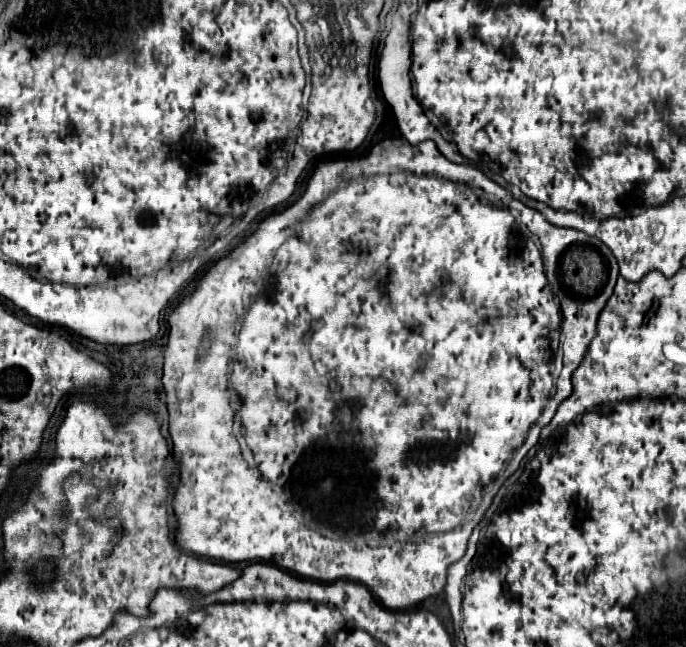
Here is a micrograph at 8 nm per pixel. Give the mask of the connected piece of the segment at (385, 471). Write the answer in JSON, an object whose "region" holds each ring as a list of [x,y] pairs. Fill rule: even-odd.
{"region":[[[389,138],[389,140],[383,140],[383,141],[381,141],[381,142],[379,142],[379,143],[377,143],[377,144],[376,144],[376,145],[374,145],[374,146],[373,146],[373,147],[372,147],[372,148],[371,148],[371,149],[370,149],[370,150],[369,150],[369,152],[368,152],[368,153],[367,153],[367,154],[366,154],[366,155],[364,155],[364,156],[360,156],[360,157],[355,157],[355,159],[354,159],[354,157],[352,157],[352,158],[345,158],[345,157],[337,157],[337,158],[333,158],[333,159],[332,159],[332,158],[331,158],[331,159],[325,159],[325,160],[322,160],[322,161],[321,161],[321,162],[320,162],[320,163],[319,163],[319,164],[318,164],[318,165],[317,165],[317,166],[316,166],[316,167],[315,167],[315,169],[314,169],[314,170],[313,170],[313,173],[312,173],[312,175],[311,175],[311,176],[310,176],[310,178],[309,178],[309,179],[308,179],[308,182],[307,182],[307,188],[306,188],[306,190],[305,190],[305,194],[303,194],[303,196],[301,196],[301,198],[299,198],[299,200],[297,200],[297,202],[295,202],[295,204],[292,204],[292,205],[289,205],[289,206],[288,206],[288,207],[286,207],[286,208],[285,208],[285,209],[284,209],[284,210],[283,210],[283,211],[281,211],[281,212],[279,212],[279,214],[273,214],[273,216],[268,216],[268,217],[266,217],[266,218],[265,218],[265,219],[264,219],[264,220],[262,220],[262,221],[261,221],[261,222],[260,222],[260,223],[259,223],[259,224],[258,224],[258,227],[257,227],[257,232],[255,232],[255,234],[251,234],[251,236],[249,236],[249,238],[247,238],[247,240],[245,240],[245,242],[243,242],[243,244],[239,244],[239,246],[237,246],[237,248],[235,248],[235,250],[233,250],[233,252],[231,252],[231,254],[229,254],[229,258],[223,258],[223,260],[219,260],[219,262],[217,262],[217,264],[215,264],[215,266],[213,266],[213,268],[211,268],[211,270],[209,270],[209,272],[207,272],[207,274],[205,274],[205,276],[203,276],[203,278],[201,278],[201,280],[199,280],[199,284],[197,284],[197,288],[195,288],[195,292],[193,292],[193,294],[189,294],[189,296],[185,296],[185,298],[183,298],[183,300],[181,300],[181,302],[179,302],[179,306],[175,306],[175,308],[173,308],[173,310],[171,310],[171,314],[169,314],[169,344],[167,344],[167,352],[165,352],[165,353],[164,353],[164,359],[165,359],[165,360],[164,360],[164,364],[163,364],[163,388],[164,388],[164,391],[165,391],[165,394],[167,394],[167,410],[169,410],[169,432],[171,432],[171,440],[173,440],[173,454],[175,454],[175,458],[177,458],[177,460],[179,460],[179,464],[181,464],[181,474],[179,474],[179,484],[177,484],[177,488],[175,488],[175,498],[173,498],[173,508],[175,508],[175,514],[177,514],[177,520],[179,520],[179,532],[177,532],[177,542],[179,542],[179,546],[181,546],[181,548],[183,548],[183,550],[185,550],[185,552],[193,552],[193,554],[199,554],[199,556],[209,556],[209,558],[215,558],[215,560],[225,560],[225,562],[253,562],[253,560],[261,560],[261,562],[269,562],[269,564],[273,564],[273,566],[279,566],[279,568],[283,568],[283,570],[289,570],[289,572],[297,572],[297,574],[299,574],[299,576],[303,576],[303,578],[311,578],[311,580],[319,580],[319,582],[321,582],[321,580],[323,580],[323,582],[335,582],[335,580],[353,580],[353,582],[359,582],[359,584],[363,584],[363,586],[367,586],[367,588],[369,588],[369,590],[371,590],[371,592],[373,592],[373,594],[375,594],[375,596],[377,596],[377,600],[379,600],[379,602],[381,602],[381,604],[383,604],[383,606],[385,606],[385,608],[391,608],[391,610],[403,610],[403,608],[411,608],[411,606],[415,606],[415,604],[419,604],[419,602],[421,602],[421,600],[425,600],[425,598],[429,598],[429,596],[435,596],[435,594],[439,594],[439,592],[441,592],[441,590],[443,590],[443,586],[445,586],[445,576],[447,576],[447,568],[449,568],[449,566],[451,566],[451,564],[453,564],[453,562],[457,562],[457,560],[461,560],[461,558],[463,558],[463,554],[465,554],[465,548],[467,548],[467,540],[469,540],[469,536],[471,536],[471,532],[473,532],[473,528],[475,528],[475,526],[477,526],[477,524],[479,524],[479,522],[481,522],[481,520],[483,520],[483,516],[485,516],[485,510],[487,510],[487,508],[489,508],[489,506],[491,506],[491,504],[489,504],[489,502],[487,502],[487,498],[491,498],[491,500],[493,500],[493,494],[485,494],[485,496],[483,496],[483,486],[495,486],[495,490],[499,490],[499,488],[501,488],[501,484],[503,484],[503,482],[505,482],[505,480],[507,480],[507,478],[509,478],[509,476],[511,476],[511,474],[513,474],[513,472],[515,472],[515,470],[517,470],[517,466],[519,466],[519,462],[521,462],[521,458],[523,458],[523,456],[525,456],[525,454],[527,454],[527,452],[529,452],[529,448],[533,448],[533,446],[535,446],[535,444],[537,444],[537,440],[539,440],[539,432],[541,432],[541,430],[543,430],[543,426],[547,426],[547,424],[549,424],[549,422],[551,422],[551,418],[553,418],[553,414],[555,414],[555,410],[557,410],[557,406],[559,406],[559,404],[561,404],[561,403],[562,403],[562,402],[563,402],[563,401],[564,401],[564,400],[565,400],[565,399],[567,399],[567,398],[568,398],[568,397],[569,397],[569,396],[570,396],[570,395],[571,395],[571,393],[572,393],[572,390],[573,390],[573,386],[572,386],[572,382],[571,382],[571,374],[573,374],[573,372],[575,372],[575,370],[577,370],[577,368],[579,368],[579,364],[581,364],[581,362],[583,362],[583,358],[585,358],[585,354],[587,354],[587,350],[589,350],[589,344],[591,344],[591,340],[593,340],[593,336],[595,336],[595,326],[597,326],[597,318],[599,318],[599,312],[601,312],[601,310],[603,310],[603,308],[605,308],[605,304],[607,304],[607,300],[609,300],[609,298],[611,298],[611,294],[613,294],[613,288],[615,288],[615,282],[617,282],[617,276],[619,276],[619,268],[617,268],[617,260],[615,260],[615,256],[613,256],[613,254],[611,254],[611,250],[609,250],[609,248],[607,248],[607,246],[605,246],[605,244],[603,244],[603,246],[601,246],[601,242],[599,242],[599,240],[597,240],[597,238],[593,238],[593,236],[585,236],[585,234],[583,234],[583,232],[577,232],[577,230],[573,230],[573,228],[559,228],[559,226],[553,226],[553,224],[549,224],[549,222],[547,222],[547,220],[545,220],[545,218],[543,218],[543,214],[541,214],[541,212],[537,212],[537,210],[533,210],[533,208],[527,208],[527,206],[525,206],[525,204],[521,204],[521,202],[519,202],[519,200],[515,200],[515,198],[513,198],[513,196],[511,196],[511,194],[509,194],[509,192],[507,192],[507,190],[501,190],[501,188],[499,188],[499,186],[497,186],[497,184],[495,184],[495,182],[491,182],[491,180],[487,180],[487,178],[485,178],[485,176],[483,176],[483,172],[479,172],[479,170],[475,170],[475,168],[473,168],[473,166],[465,166],[465,164],[453,164],[453,162],[449,162],[449,160],[447,160],[447,158],[445,158],[445,156],[443,156],[443,154],[441,154],[441,152],[439,152],[439,150],[437,150],[437,146],[435,146],[435,142],[431,142],[431,140],[425,140],[425,142],[419,142],[419,144],[415,144],[415,146],[411,146],[411,144],[409,144],[409,142],[407,142],[407,140],[405,140],[405,138]],[[339,160],[341,160],[341,162],[347,162],[347,160],[349,160],[349,162],[351,162],[351,160],[353,160],[353,162],[355,162],[355,172],[353,172],[353,176],[355,176],[355,174],[357,174],[357,178],[351,178],[351,180],[347,180],[347,182],[343,182],[343,184],[339,184],[339,186],[337,186],[337,188],[335,188],[335,192],[333,192],[333,194],[329,194],[329,196],[327,196],[327,198],[325,198],[325,200],[321,200],[321,202],[319,202],[319,204],[317,204],[317,206],[315,206],[315,204],[313,204],[313,174],[315,174],[315,170],[317,170],[317,168],[319,168],[319,164],[325,164],[325,162],[339,162]],[[520,224],[524,224],[524,225],[523,225],[523,226],[524,226],[524,227],[527,227],[527,228],[528,228],[528,230],[529,230],[529,231],[530,231],[530,232],[531,232],[531,233],[532,233],[532,234],[533,234],[533,235],[534,235],[534,237],[535,237],[535,236],[536,236],[536,238],[533,238],[533,237],[532,237],[532,238],[527,238],[527,236],[523,236],[523,234],[521,234],[521,232],[520,232],[520,227],[519,227],[519,226],[520,226]],[[533,240],[539,240],[539,241],[540,241],[540,253],[541,253],[541,257],[542,257],[542,258],[539,258],[539,248],[537,248],[537,246],[535,246],[535,242],[533,242]],[[268,276],[271,276],[271,278],[269,278],[269,280],[267,280],[267,284],[265,284],[265,287],[263,287],[263,284],[262,284],[262,283],[261,283],[261,282],[257,282],[257,280],[266,280],[266,279],[267,279],[267,278],[268,278]],[[553,294],[555,294],[555,296],[557,296],[557,298],[559,298],[559,302],[561,302],[561,310],[559,310],[559,306],[557,306],[557,304],[555,304],[555,302],[553,302]],[[561,334],[562,334],[562,337],[563,337],[563,339],[564,339],[564,341],[563,341],[563,344],[562,344],[562,349],[563,349],[563,350],[565,350],[565,356],[563,356],[563,368],[562,368],[562,371],[561,371],[561,376],[559,376],[559,380],[557,380],[557,384],[555,384],[555,390],[556,390],[556,392],[555,392],[555,394],[554,394],[554,395],[553,395],[553,398],[549,398],[549,402],[547,402],[547,394],[551,394],[551,390],[553,390],[553,370],[555,370],[555,364],[553,364],[553,360],[555,360],[555,352],[557,352],[557,348],[559,348],[559,336],[561,336]],[[241,449],[247,449],[247,462],[245,462],[245,460],[243,460],[243,454],[242,454],[242,450],[241,450]],[[257,466],[259,466],[259,470],[261,470],[261,472],[263,472],[263,474],[265,474],[265,476],[267,476],[267,478],[269,478],[269,480],[271,480],[271,482],[273,482],[273,484],[277,484],[277,486],[281,486],[281,488],[283,488],[283,490],[285,490],[285,496],[287,496],[287,500],[289,500],[289,502],[291,502],[291,508],[293,508],[293,510],[295,510],[295,512],[297,512],[297,514],[299,514],[299,516],[303,516],[303,520],[305,520],[305,524],[307,524],[307,526],[311,526],[311,528],[315,528],[315,530],[311,530],[311,528],[307,528],[307,526],[305,526],[305,524],[301,524],[301,522],[299,522],[299,520],[297,520],[297,518],[295,518],[295,516],[293,516],[293,512],[291,512],[291,510],[289,510],[289,508],[287,508],[287,504],[285,504],[285,502],[281,502],[281,498],[279,498],[279,496],[277,496],[277,494],[275,494],[275,492],[273,492],[273,490],[271,490],[271,486],[269,486],[269,482],[267,482],[267,480],[265,480],[265,478],[263,478],[263,476],[261,476],[261,474],[259,474],[259,470],[257,470]],[[345,540],[353,540],[353,542],[357,542],[357,540],[363,540],[363,542],[367,542],[367,544],[377,544],[377,546],[367,546],[367,544],[363,544],[363,546],[357,546],[357,544],[353,544],[353,542],[345,542]]]}

